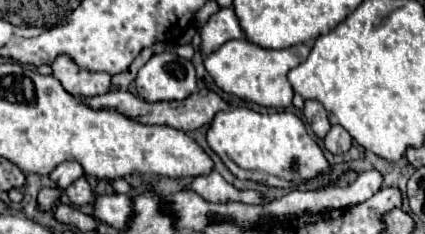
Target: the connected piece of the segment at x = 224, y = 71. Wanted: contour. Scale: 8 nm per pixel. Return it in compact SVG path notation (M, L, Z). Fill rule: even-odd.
M230 40L224 42L216 52L204 56L204 68L214 78L214 84L228 94L266 108L288 108L294 92L286 74L290 68L304 62L308 52L310 48L304 44L284 50L266 50L248 40Z

